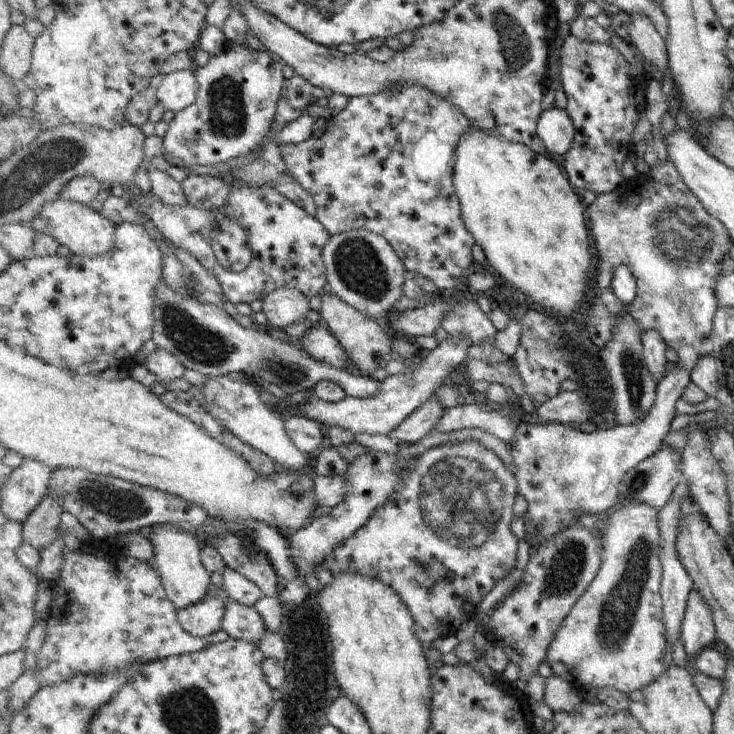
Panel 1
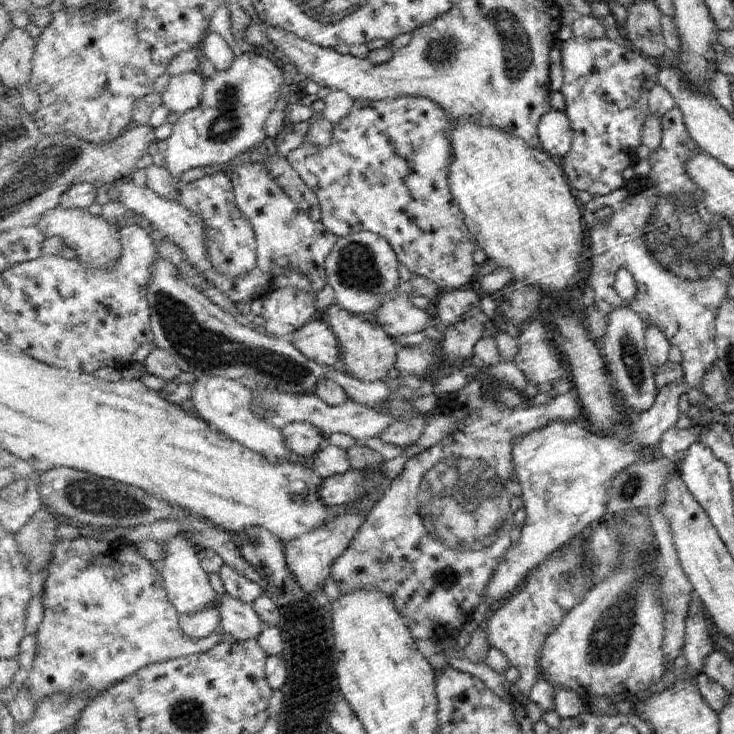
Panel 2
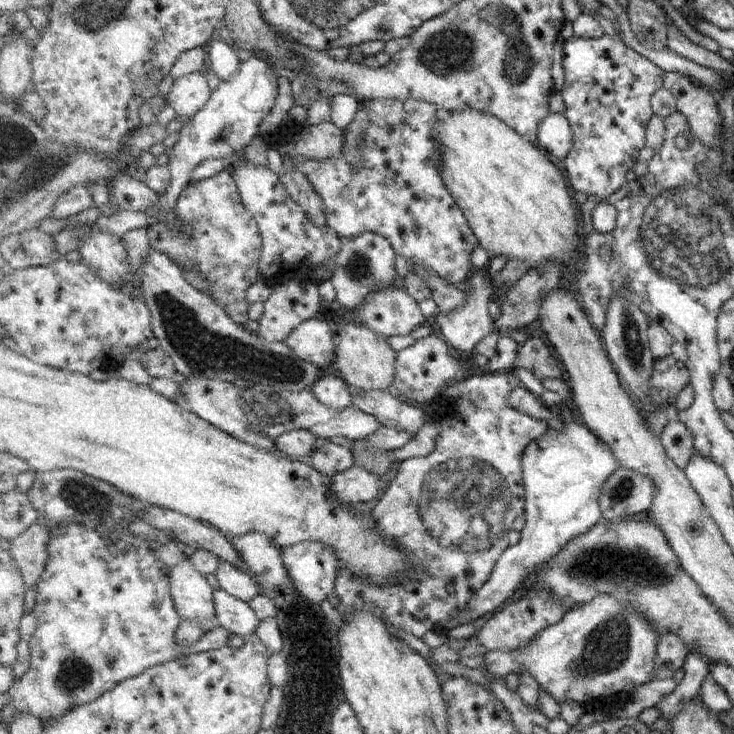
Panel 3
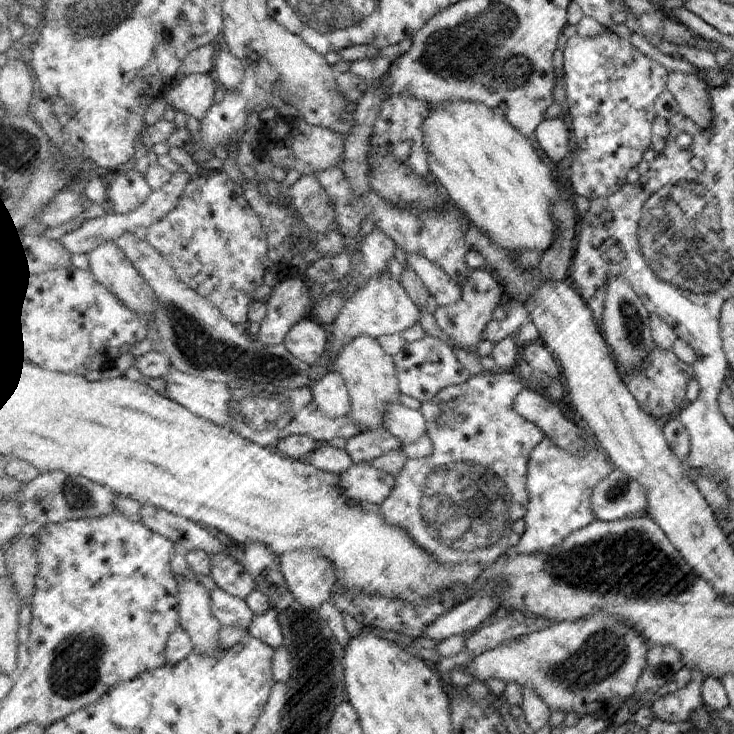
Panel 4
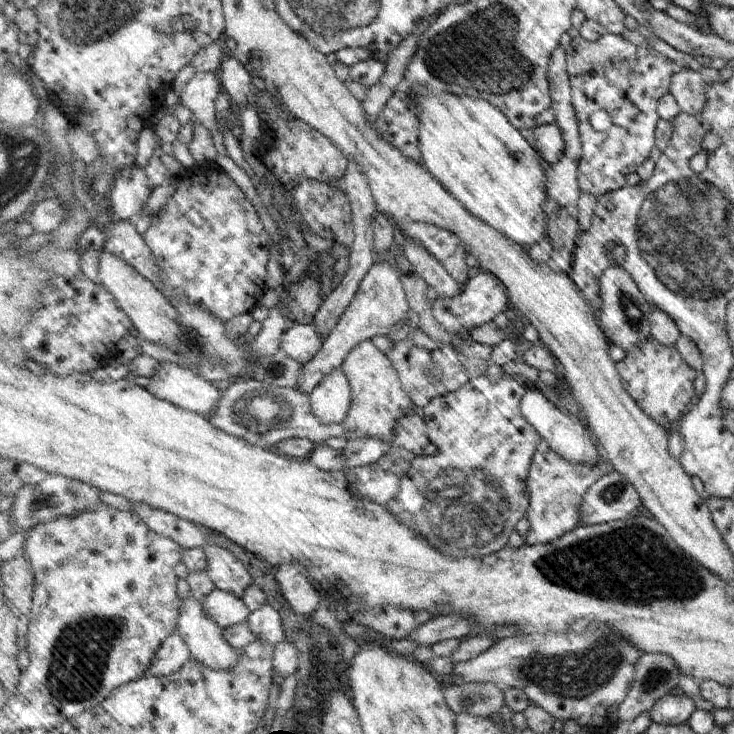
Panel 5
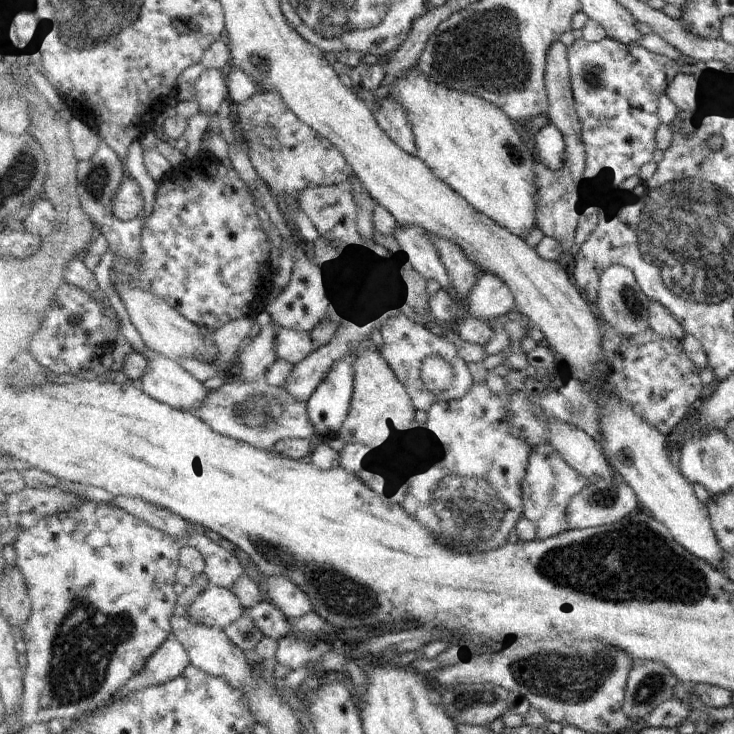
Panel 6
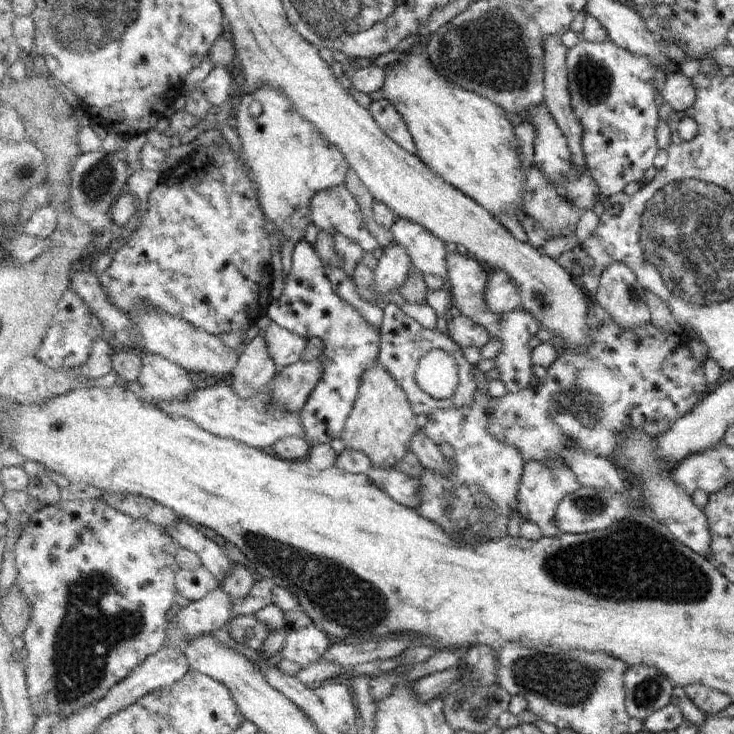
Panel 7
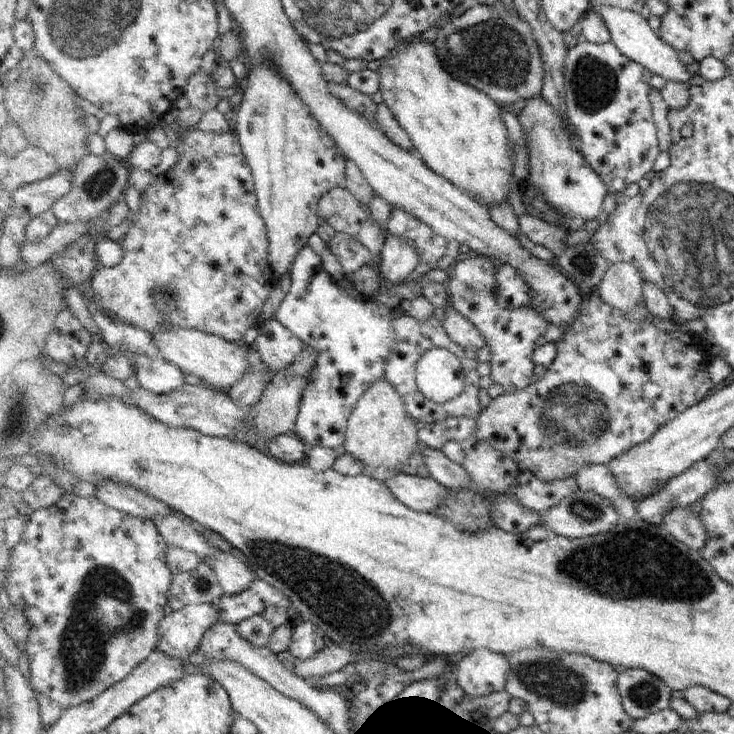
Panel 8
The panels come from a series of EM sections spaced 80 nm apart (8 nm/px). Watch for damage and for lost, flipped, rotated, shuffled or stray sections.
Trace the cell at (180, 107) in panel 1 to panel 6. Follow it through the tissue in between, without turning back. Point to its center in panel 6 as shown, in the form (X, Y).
(211, 90)

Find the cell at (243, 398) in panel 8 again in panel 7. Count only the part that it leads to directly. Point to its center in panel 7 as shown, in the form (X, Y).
(256, 369)

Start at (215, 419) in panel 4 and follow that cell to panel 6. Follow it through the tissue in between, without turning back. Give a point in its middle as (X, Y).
(165, 380)

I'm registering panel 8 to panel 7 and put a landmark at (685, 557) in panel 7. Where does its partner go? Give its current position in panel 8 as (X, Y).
(685, 557)

